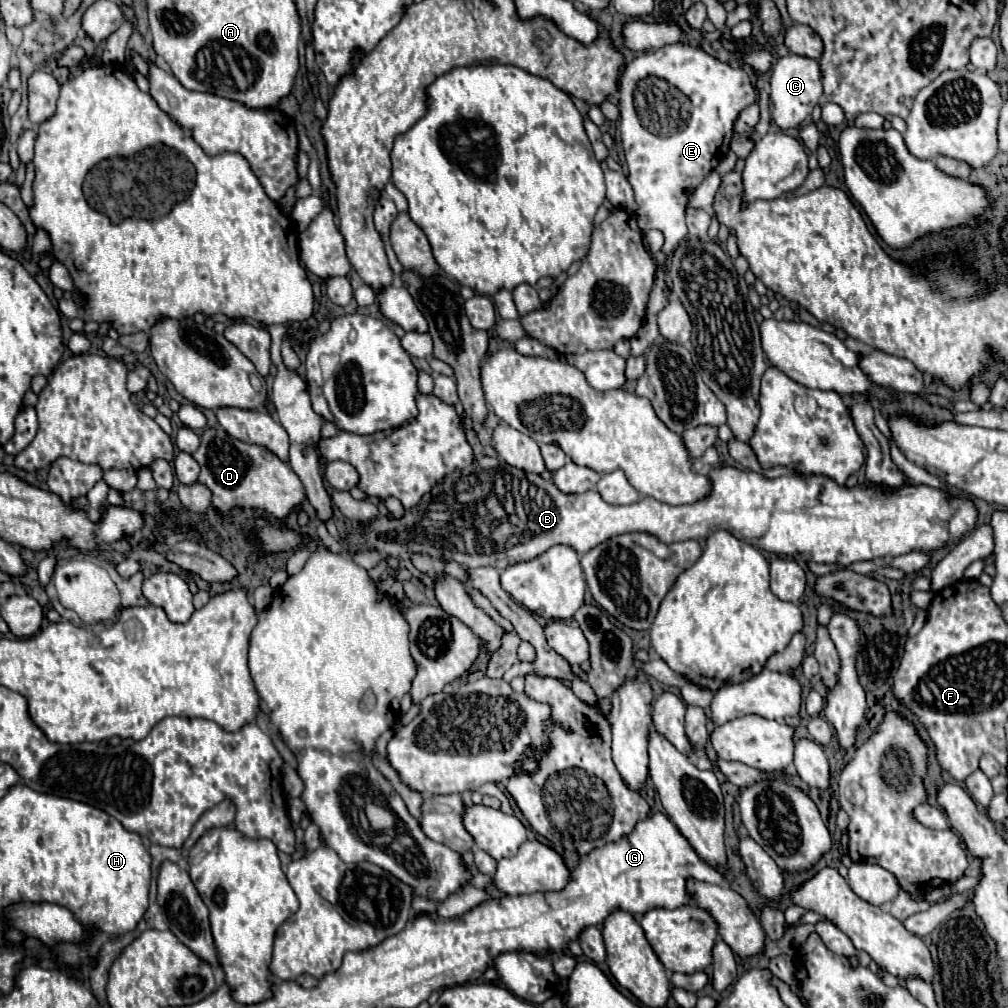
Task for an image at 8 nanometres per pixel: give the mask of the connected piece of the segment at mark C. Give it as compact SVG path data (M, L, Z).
M785 55L779 57L777 63L773 65L771 71L771 123L783 131L799 127L813 111L817 105L819 97L823 95L821 87L821 73L819 73L819 63L809 57L799 57L799 55Z

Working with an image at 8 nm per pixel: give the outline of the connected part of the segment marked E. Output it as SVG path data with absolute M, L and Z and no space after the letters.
M687 43L647 51L625 65L619 81L619 131L639 205L637 223L643 231L657 229L665 235L665 261L657 269L665 275L667 289L671 289L667 261L687 237L687 199L729 153L733 123L755 99L757 91L743 69L733 69Z

